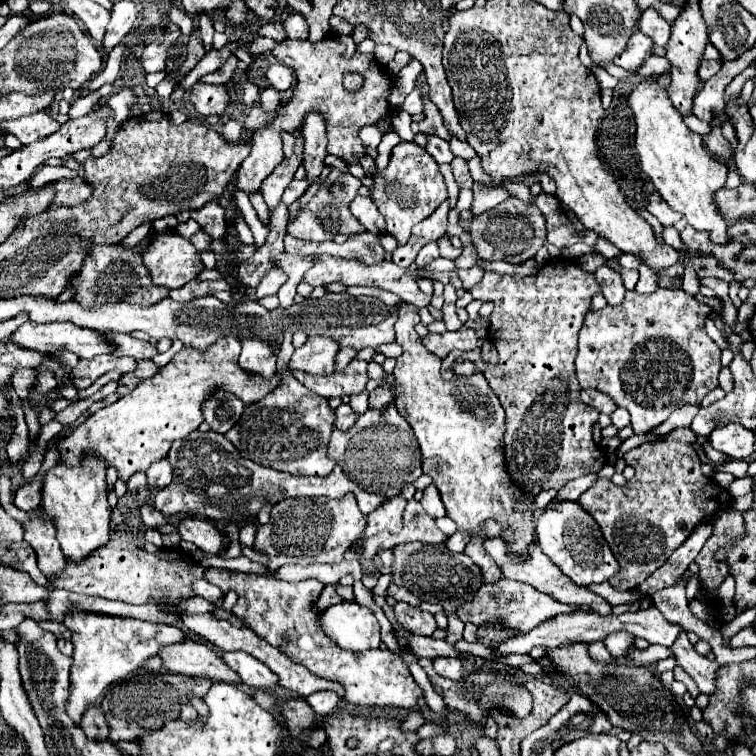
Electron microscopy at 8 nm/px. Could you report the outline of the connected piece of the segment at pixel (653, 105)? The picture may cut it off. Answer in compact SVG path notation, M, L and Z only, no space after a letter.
M663 74L657 82L645 80L633 88L627 100L637 122L635 148L641 158L641 168L651 178L657 192L667 202L667 206L671 206L671 210L683 214L695 230L709 232L709 240L713 244L725 244L729 242L729 222L719 214L713 194L723 188L729 166L707 152L701 136L685 126L681 114L673 108L665 92L667 84L667 74Z

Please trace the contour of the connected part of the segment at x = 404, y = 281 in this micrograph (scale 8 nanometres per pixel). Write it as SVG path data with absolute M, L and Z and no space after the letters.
M325 254L317 256L313 268L305 274L305 282L311 284L313 288L315 286L325 286L325 284L331 284L331 282L339 282L343 286L373 286L373 288L381 288L381 290L389 290L389 292L397 294L407 304L413 304L417 308L425 308L425 306L431 304L431 298L425 296L419 290L417 280L419 280L419 268L409 272L407 268L399 268L397 264L393 264L389 260L383 260L383 262L373 264L373 266L367 266L363 262L357 262L357 260L345 260L345 258L325 256Z

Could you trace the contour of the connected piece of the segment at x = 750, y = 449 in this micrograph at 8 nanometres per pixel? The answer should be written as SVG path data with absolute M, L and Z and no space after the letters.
M727 424L711 432L711 446L733 460L745 460L755 452L755 434L741 424Z

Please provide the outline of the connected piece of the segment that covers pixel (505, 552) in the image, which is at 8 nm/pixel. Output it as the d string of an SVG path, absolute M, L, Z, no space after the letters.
M489 538L485 542L485 550L501 566L501 572L503 572L505 578L519 580L519 582L525 582L529 586L535 586L535 590L539 590L543 594L549 594L551 598L557 598L557 602L561 602L561 604L569 604L573 608L587 608L587 610L591 610L595 614L601 614L601 616L611 614L611 604L605 598L593 594L589 588L583 588L583 586L577 586L575 582L569 582L569 578L565 578L565 574L561 574L561 570L557 570L557 566L553 566L553 562L541 552L541 548L537 544L529 546L529 558L521 564L511 560L509 546L501 538Z

